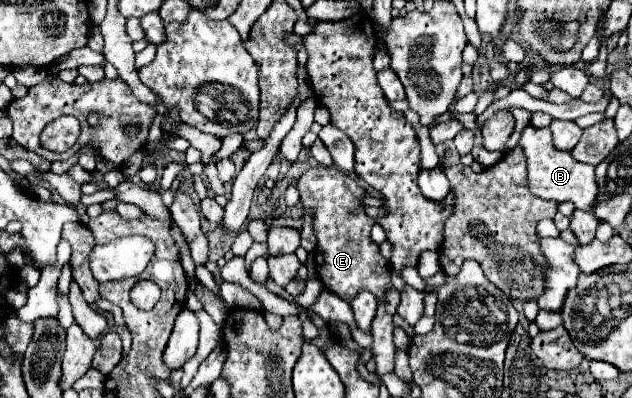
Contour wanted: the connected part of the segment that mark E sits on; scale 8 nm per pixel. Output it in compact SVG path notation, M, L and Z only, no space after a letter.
M315 166L309 168L299 180L297 188L301 192L301 204L307 212L313 212L313 230L317 236L315 248L315 268L323 286L337 296L351 302L355 292L367 288L375 294L377 302L393 288L391 284L391 264L379 252L379 246L371 240L371 228L375 220L365 212L365 190L345 172L335 166Z

